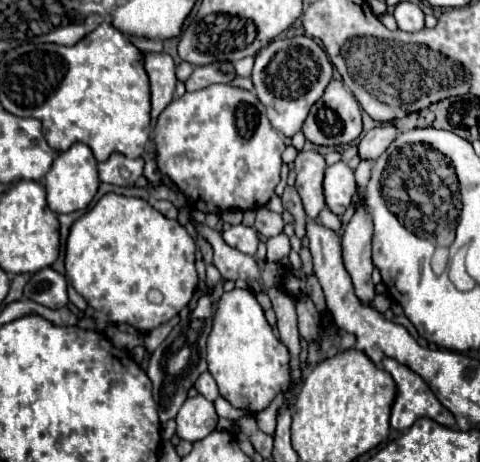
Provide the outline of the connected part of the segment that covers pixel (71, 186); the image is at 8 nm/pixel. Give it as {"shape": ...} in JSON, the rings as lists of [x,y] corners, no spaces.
{"shape":[[[73,144],[69,150],[61,152],[55,160],[51,170],[45,176],[45,192],[47,192],[47,204],[57,214],[69,214],[75,210],[83,210],[91,204],[95,192],[99,186],[97,176],[97,160],[85,144]]]}

